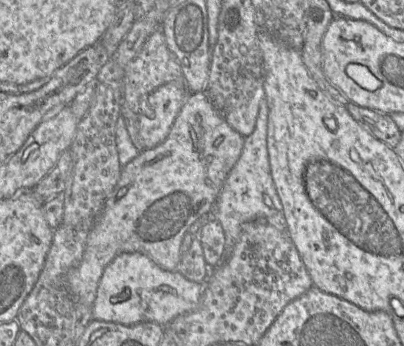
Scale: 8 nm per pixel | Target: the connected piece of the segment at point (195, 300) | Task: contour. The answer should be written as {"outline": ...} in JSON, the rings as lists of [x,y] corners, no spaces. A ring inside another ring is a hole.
{"outline":[[[121,253],[115,256],[104,268],[98,284],[95,301],[92,305],[92,319],[123,325],[154,322],[161,326],[167,326],[179,315],[194,309],[199,304],[204,289],[204,282],[191,281],[178,270],[167,271],[142,253]]]}

